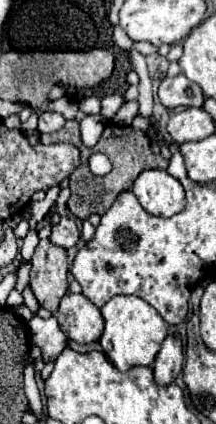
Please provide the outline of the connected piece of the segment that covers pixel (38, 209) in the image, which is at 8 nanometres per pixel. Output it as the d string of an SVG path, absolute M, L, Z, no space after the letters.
M51 187L51 189L47 191L47 197L45 197L43 201L33 201L33 203L31 203L31 213L33 213L33 217L31 217L31 221L29 221L29 231L33 231L35 225L45 217L45 213L55 205L57 195L59 195L59 187Z

